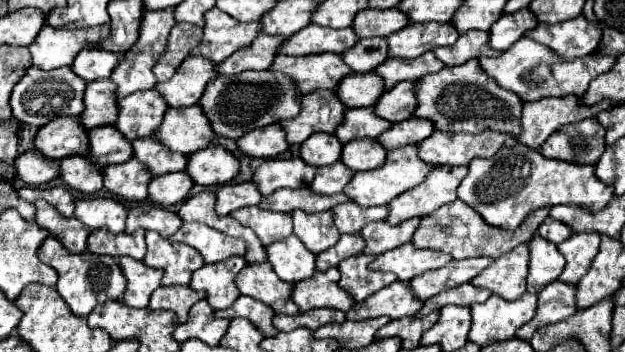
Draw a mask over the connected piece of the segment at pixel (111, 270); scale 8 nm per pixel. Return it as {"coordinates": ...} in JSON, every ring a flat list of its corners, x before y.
{"coordinates":[[47,237,39,249,39,259,47,265,51,265,53,269,57,269,59,273,59,281,57,281,57,291,59,295,65,299,65,303,71,307,71,311,79,317,87,317,91,313,93,307,97,307,99,303,105,301,113,301,113,299,121,299,123,291,125,291,125,275,119,269,119,263,109,257,109,255,95,255,95,253,69,253,61,241,57,241,57,237]]}

